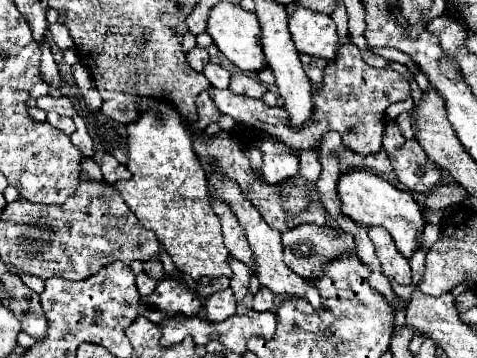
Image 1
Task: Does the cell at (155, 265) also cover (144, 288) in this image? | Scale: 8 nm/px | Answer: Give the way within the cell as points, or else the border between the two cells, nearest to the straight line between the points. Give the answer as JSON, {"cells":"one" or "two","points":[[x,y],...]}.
{"cells":"two","points":[[143,272],[149,275],[151,279],[154,279],[158,282]]}

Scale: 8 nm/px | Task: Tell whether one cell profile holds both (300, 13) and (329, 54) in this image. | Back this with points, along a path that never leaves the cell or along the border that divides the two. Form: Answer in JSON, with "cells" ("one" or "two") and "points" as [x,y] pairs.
{"cells":"one","points":[[318,46]]}

